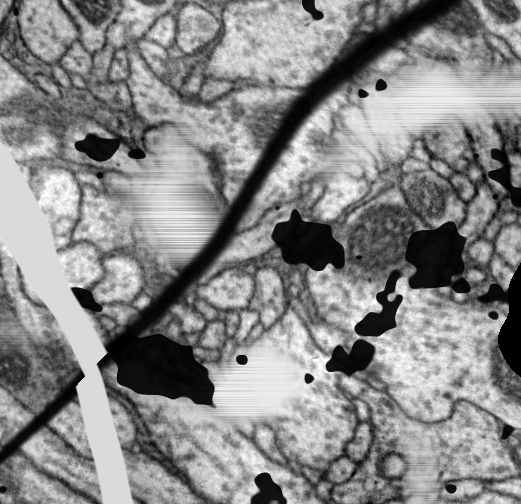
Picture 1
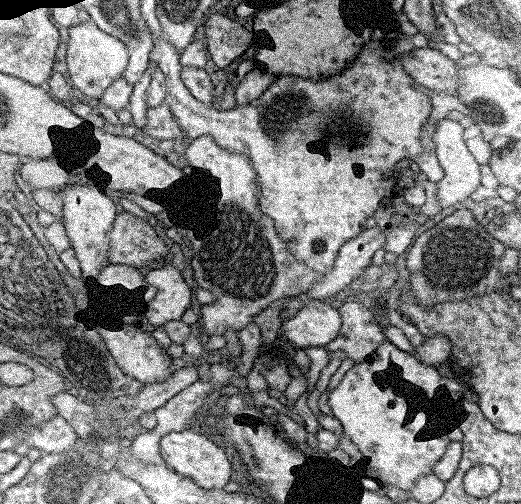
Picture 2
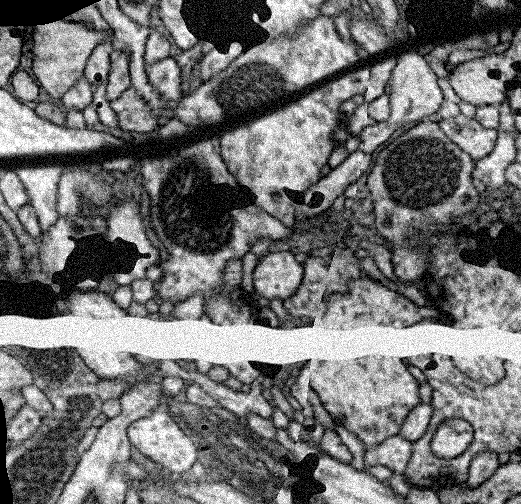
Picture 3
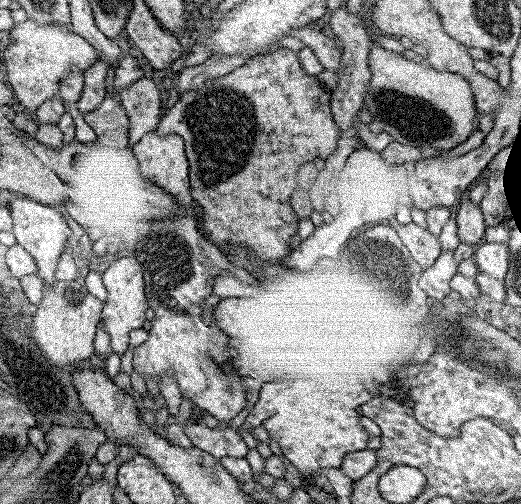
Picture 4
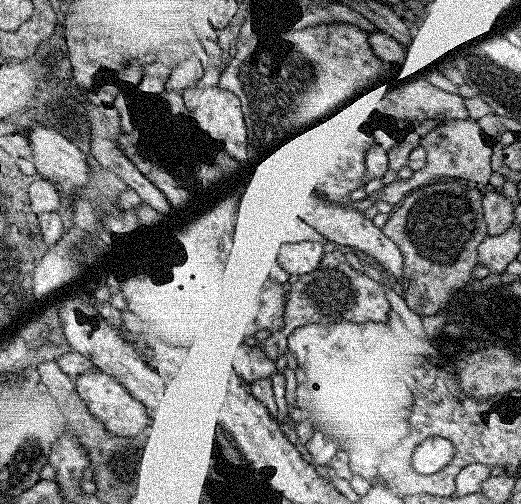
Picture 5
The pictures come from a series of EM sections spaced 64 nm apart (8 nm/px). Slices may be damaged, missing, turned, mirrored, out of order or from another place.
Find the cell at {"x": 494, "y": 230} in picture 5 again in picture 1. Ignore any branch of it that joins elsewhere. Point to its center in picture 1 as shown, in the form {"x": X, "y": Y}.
{"x": 434, "y": 196}

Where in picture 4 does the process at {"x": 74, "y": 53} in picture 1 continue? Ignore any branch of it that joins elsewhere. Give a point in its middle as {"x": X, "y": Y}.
{"x": 49, "y": 114}

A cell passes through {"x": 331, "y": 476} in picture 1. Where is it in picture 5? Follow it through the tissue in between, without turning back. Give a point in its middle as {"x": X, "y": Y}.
{"x": 363, "y": 457}

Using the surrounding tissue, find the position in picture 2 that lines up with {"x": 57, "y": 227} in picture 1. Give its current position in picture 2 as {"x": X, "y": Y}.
{"x": 98, "y": 252}

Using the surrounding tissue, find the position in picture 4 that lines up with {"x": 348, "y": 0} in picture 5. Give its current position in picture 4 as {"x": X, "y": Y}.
{"x": 280, "y": 28}

